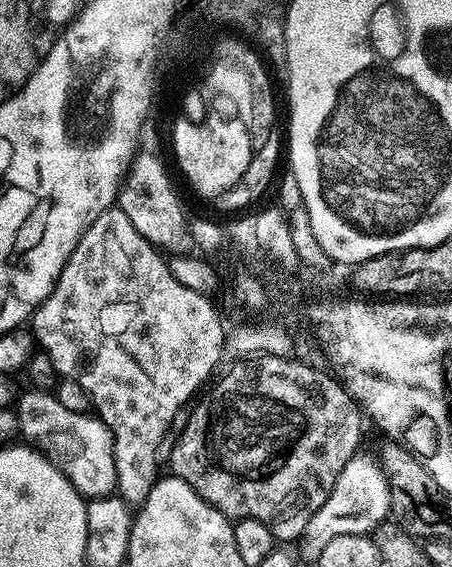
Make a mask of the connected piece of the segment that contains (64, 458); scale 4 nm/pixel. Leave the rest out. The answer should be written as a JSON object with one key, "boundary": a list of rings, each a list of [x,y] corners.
{"boundary":[[[30,389],[27,392],[16,403],[21,438],[44,453],[87,500],[111,494],[118,486],[114,468],[114,438],[101,419],[90,413],[81,415],[72,413],[72,409],[64,409],[57,394],[49,391]]]}

